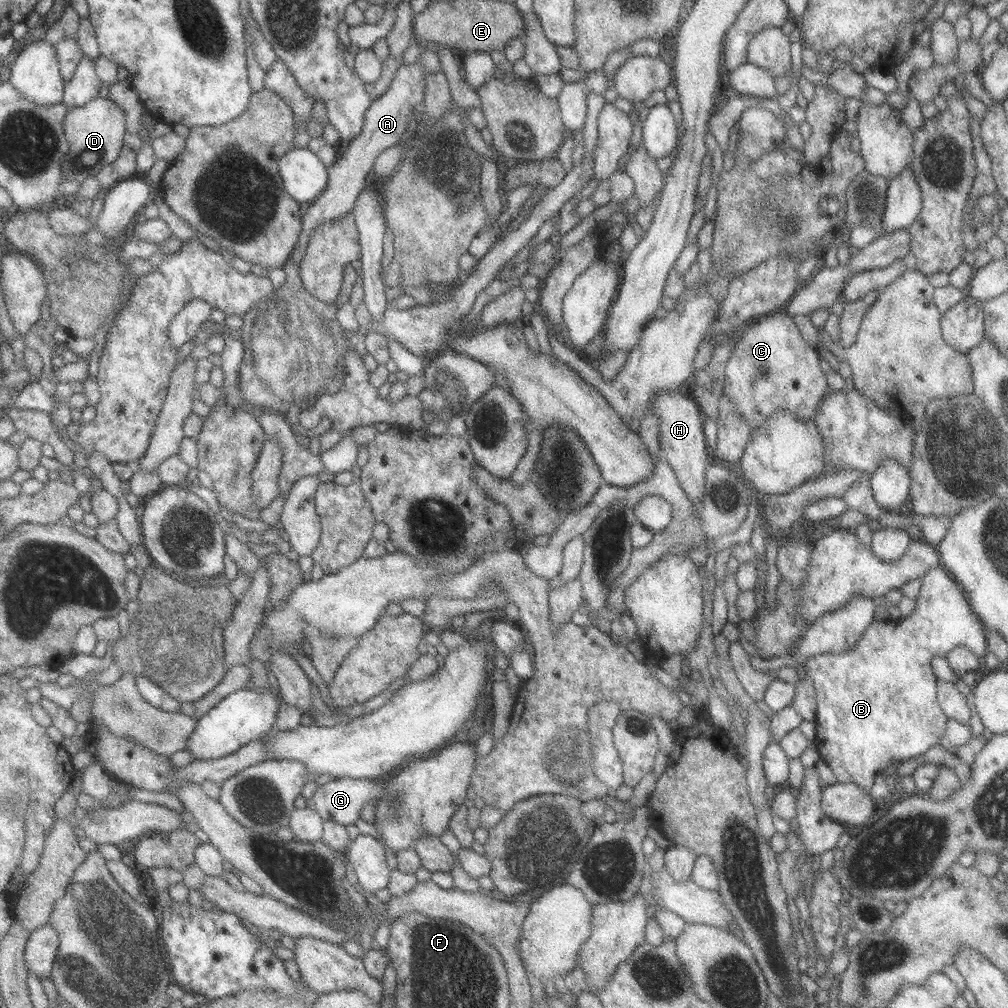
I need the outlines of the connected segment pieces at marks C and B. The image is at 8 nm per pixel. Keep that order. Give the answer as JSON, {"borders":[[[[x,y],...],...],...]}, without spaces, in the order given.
{"borders":[[[[782,313],[761,316],[759,322],[751,324],[747,330],[743,330],[738,339],[735,339],[734,350],[731,351],[724,366],[722,395],[734,406],[736,413],[746,420],[751,429],[758,427],[766,419],[767,414],[776,410],[787,410],[797,418],[811,419],[816,415],[819,401],[828,392],[826,372],[819,367],[818,356],[817,350],[801,338],[792,318]]],[[[941,566],[930,568],[920,578],[920,587],[914,599],[914,609],[903,620],[872,620],[852,648],[833,654],[816,654],[803,666],[816,700],[813,721],[815,749],[831,769],[837,784],[853,784],[863,793],[870,792],[875,776],[887,762],[920,759],[928,749],[941,744],[948,719],[936,701],[936,677],[929,660],[933,656],[944,657],[957,646],[968,648],[978,657],[986,652],[985,632],[979,619],[971,612],[962,588]]]]}

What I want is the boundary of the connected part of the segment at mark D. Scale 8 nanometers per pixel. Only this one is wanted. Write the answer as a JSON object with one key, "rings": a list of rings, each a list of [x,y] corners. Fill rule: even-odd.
{"rings":[[[97,97],[83,106],[70,109],[63,123],[70,143],[70,152],[66,154],[62,166],[66,180],[85,182],[88,178],[101,173],[106,165],[118,160],[125,146],[123,136],[128,130],[126,129],[125,111],[121,110],[111,99]]]}

